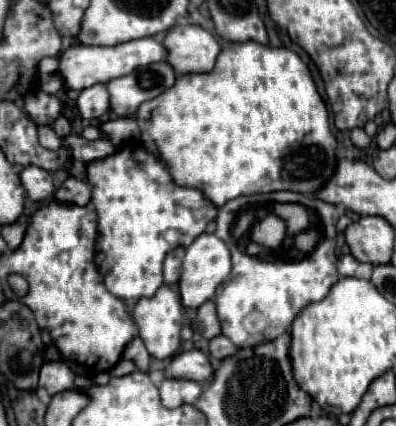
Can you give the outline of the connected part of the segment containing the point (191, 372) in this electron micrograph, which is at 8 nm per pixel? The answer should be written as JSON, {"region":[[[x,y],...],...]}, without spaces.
{"region":[[[191,349],[187,353],[173,357],[171,363],[165,369],[165,377],[191,379],[191,381],[197,381],[197,383],[209,381],[211,375],[213,375],[211,357],[201,349]]]}

